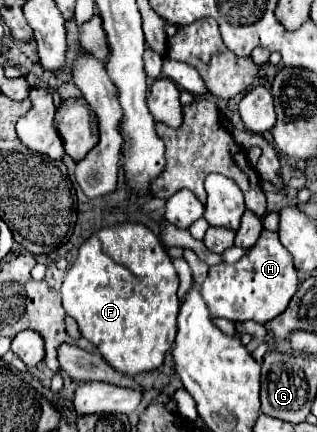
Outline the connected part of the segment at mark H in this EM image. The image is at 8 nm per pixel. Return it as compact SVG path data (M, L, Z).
M262 231L260 245L248 249L248 255L238 263L220 263L210 267L206 281L200 287L204 301L208 301L214 317L226 317L230 321L258 321L268 323L288 307L292 295L298 289L298 275L292 263L292 255L278 241L278 233Z

